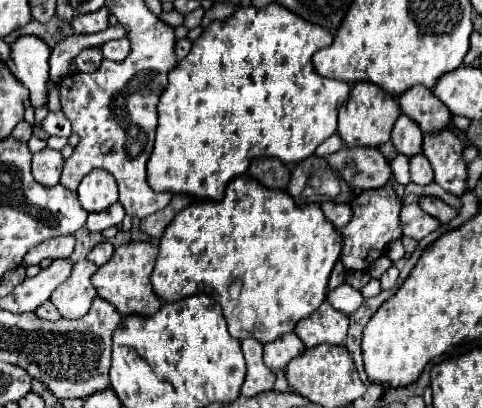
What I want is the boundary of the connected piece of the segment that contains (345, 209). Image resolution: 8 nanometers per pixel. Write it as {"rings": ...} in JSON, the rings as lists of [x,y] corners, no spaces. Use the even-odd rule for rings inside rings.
{"rings":[[[322,202],[320,204],[322,212],[326,214],[326,218],[334,224],[334,228],[342,228],[350,218],[352,218],[352,210],[350,204],[336,204],[336,202]]]}

